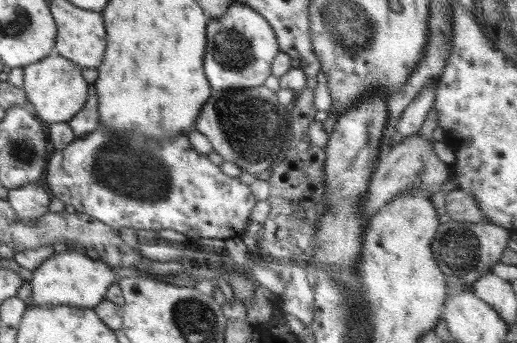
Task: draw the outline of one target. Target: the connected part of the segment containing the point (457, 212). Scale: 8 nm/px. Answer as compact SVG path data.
M461 189L453 190L445 197L447 215L452 221L465 221L471 223L491 223L489 218L479 210L475 197Z

